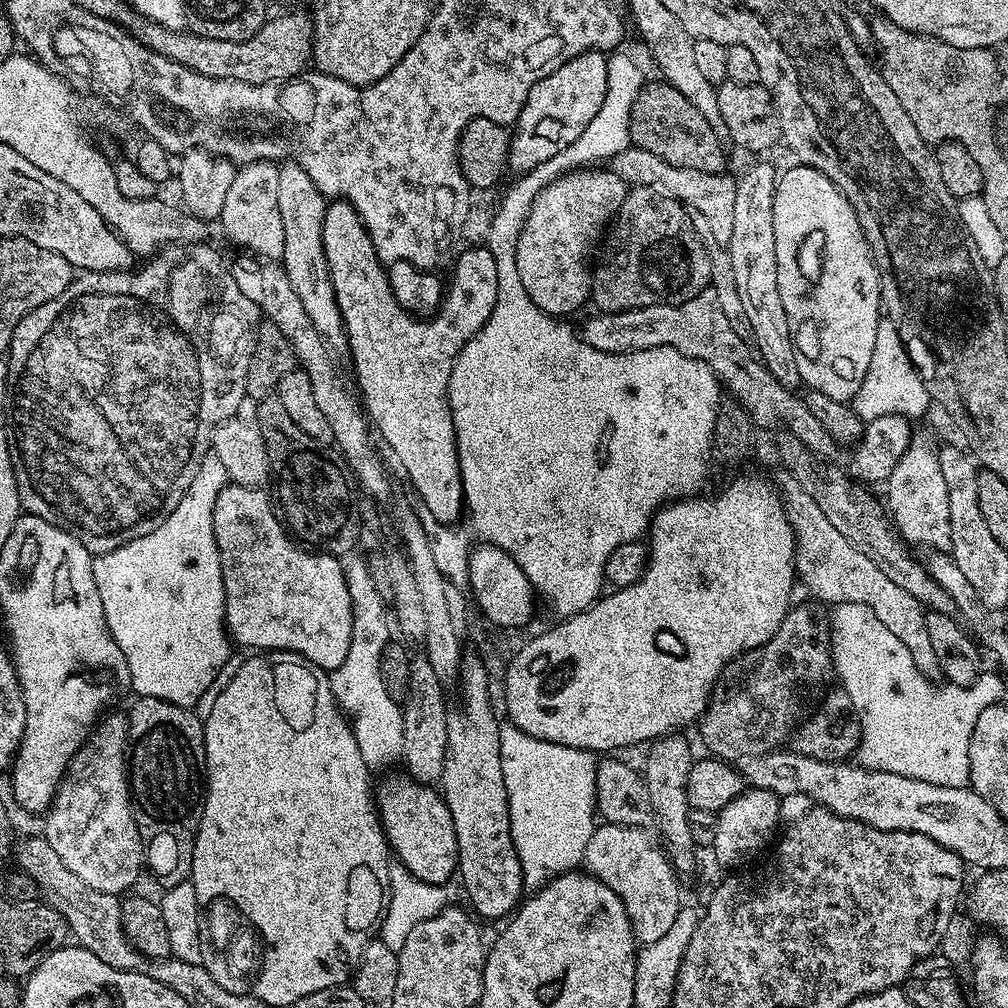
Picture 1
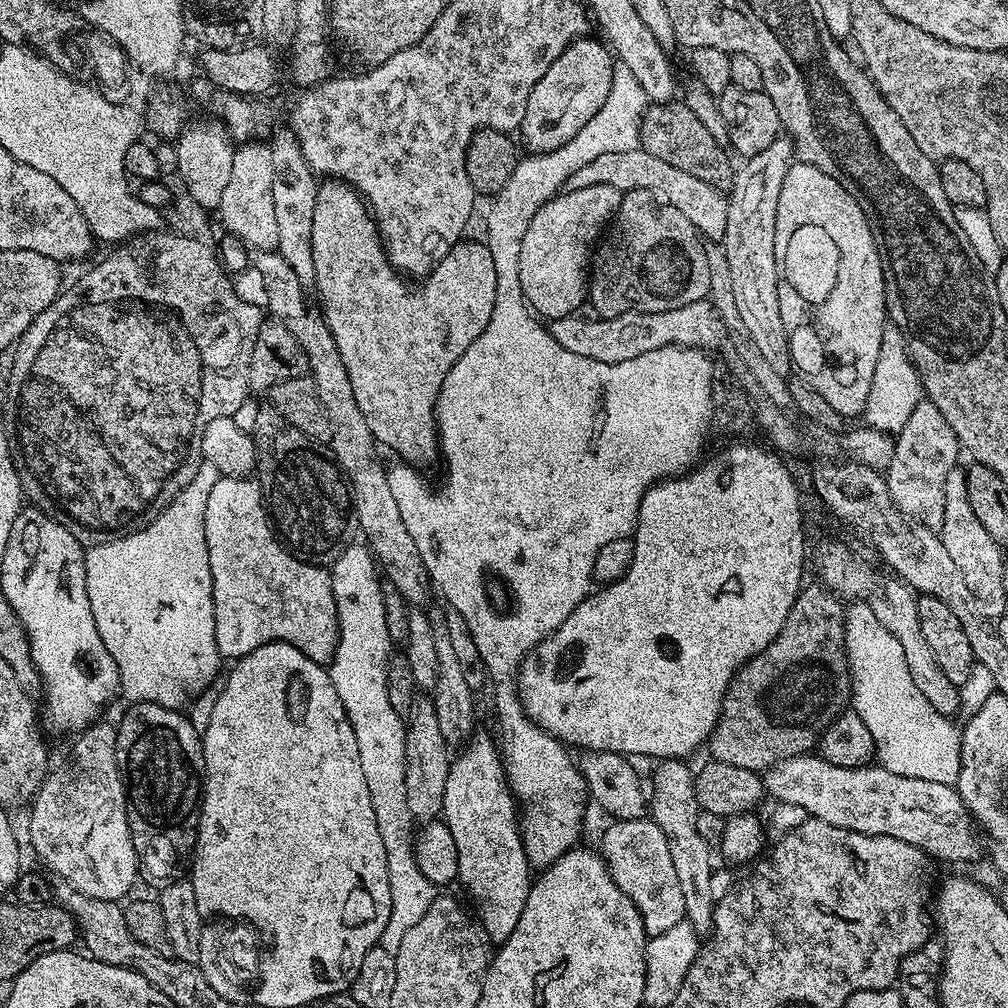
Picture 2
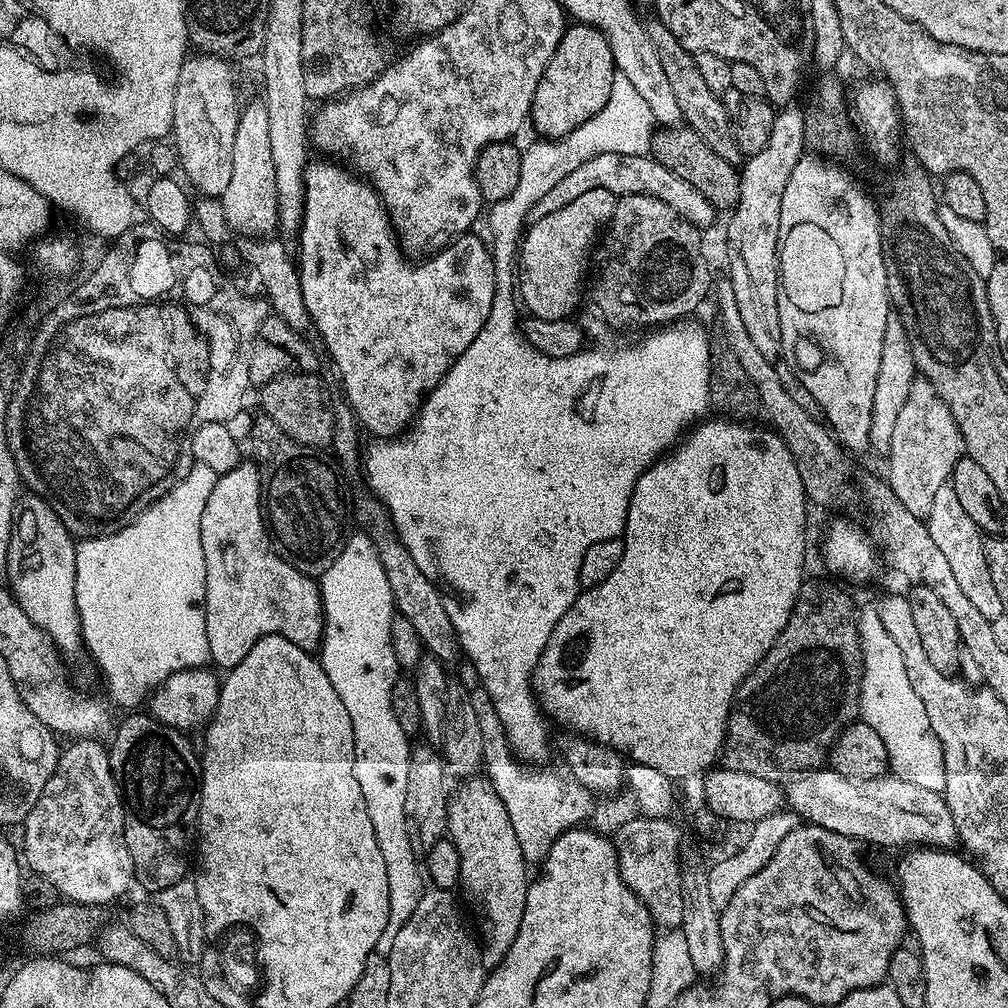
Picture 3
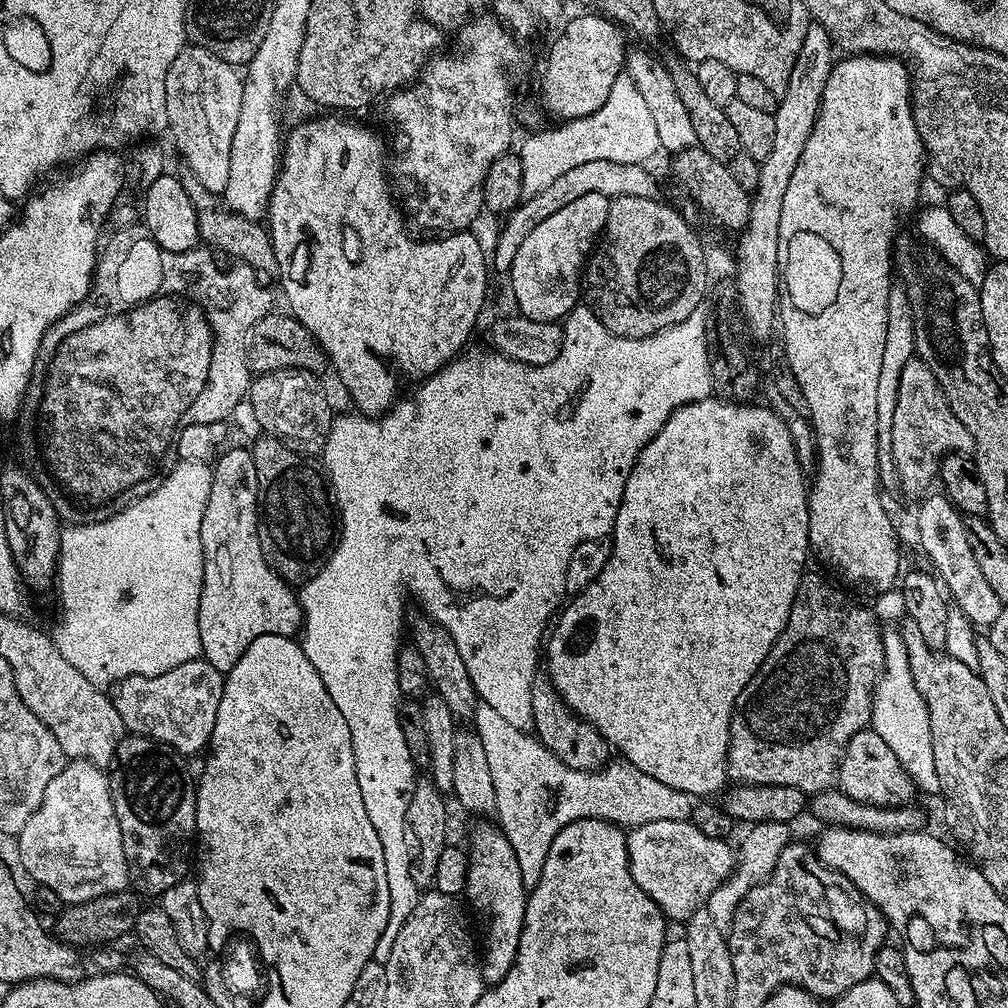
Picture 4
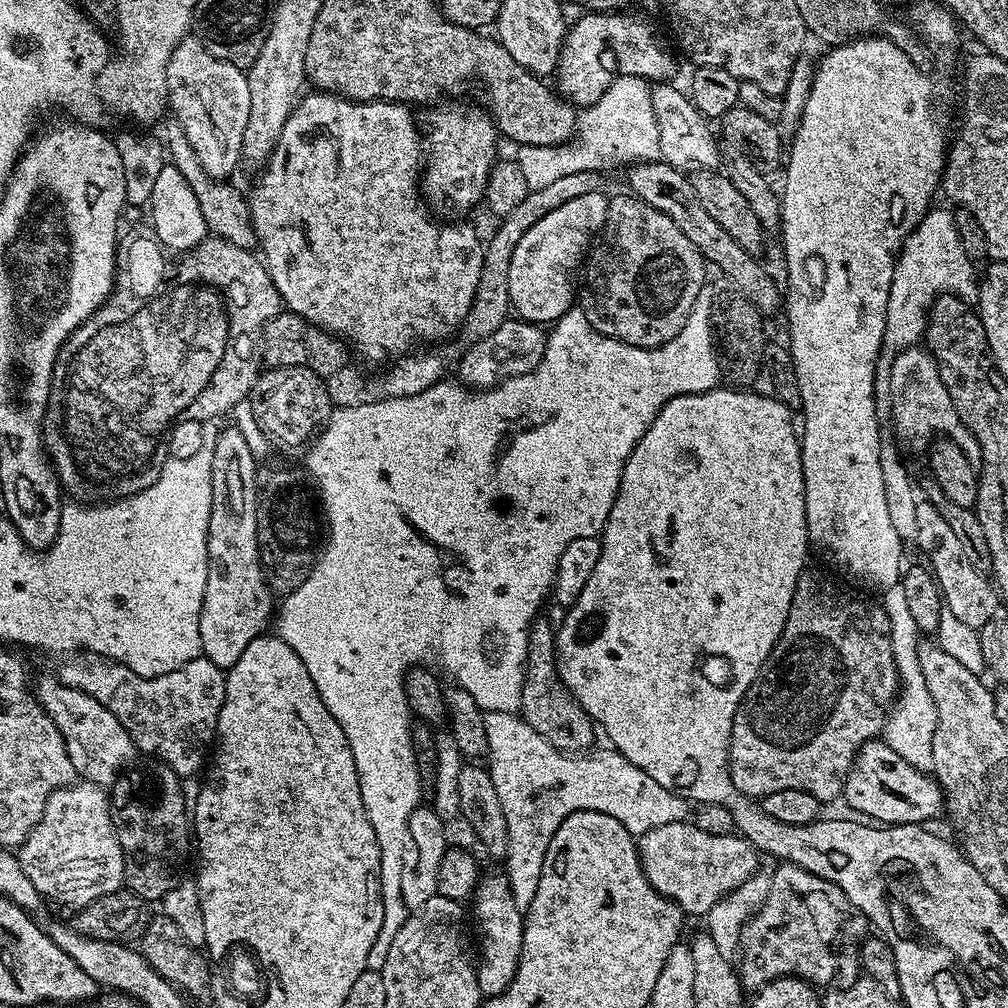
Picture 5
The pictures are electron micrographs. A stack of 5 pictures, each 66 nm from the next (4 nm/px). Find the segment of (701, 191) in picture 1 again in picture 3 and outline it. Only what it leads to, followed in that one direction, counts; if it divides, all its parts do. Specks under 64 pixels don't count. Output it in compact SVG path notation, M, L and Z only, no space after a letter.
M598 154L582 162L582 166L578 166L571 174L562 174L562 179L539 202L534 202L534 210L530 210L528 219L535 222L546 218L546 214L554 214L554 210L562 210L562 206L574 202L578 194L587 194L589 190L610 190L610 194L614 194L617 198L634 194L653 196L666 202L670 210L686 218L697 230L710 227L712 219L718 216L718 209L698 189L690 186L686 178L678 178L674 170L666 170L666 166L662 166L662 162L658 162L651 155Z

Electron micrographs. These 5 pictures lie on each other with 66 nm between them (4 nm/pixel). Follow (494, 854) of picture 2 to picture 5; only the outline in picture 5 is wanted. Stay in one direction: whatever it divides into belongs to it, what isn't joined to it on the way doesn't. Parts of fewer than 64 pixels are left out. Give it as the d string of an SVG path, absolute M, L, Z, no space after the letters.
M481 875L476 881L476 891L470 897L470 916L476 919L478 936L478 990L481 997L497 996L514 982L514 974L518 970L518 962L522 954L522 934L524 933L524 913L514 906L514 898L510 894L507 875Z

